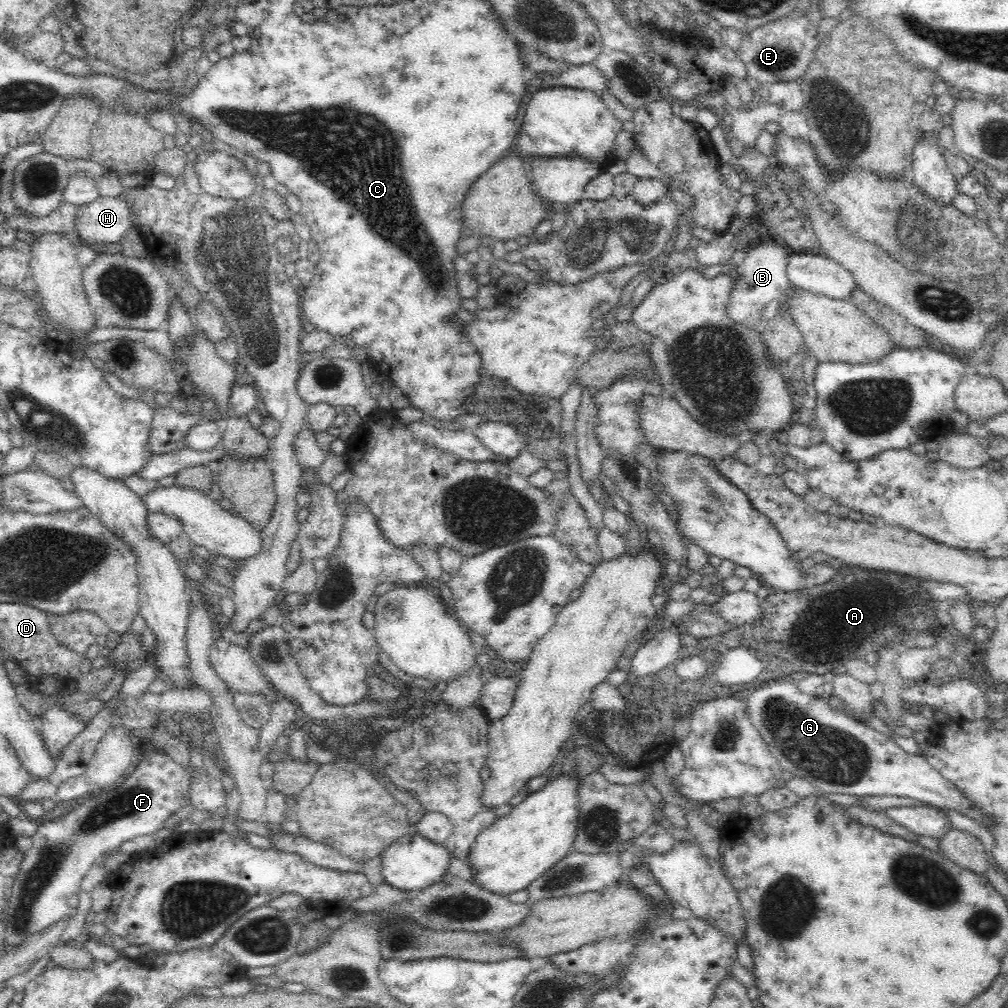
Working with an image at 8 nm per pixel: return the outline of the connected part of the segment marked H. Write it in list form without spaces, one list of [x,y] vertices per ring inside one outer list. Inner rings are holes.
[[[96,197],[77,208],[75,232],[95,248],[119,242],[134,228],[130,212],[121,197]]]

